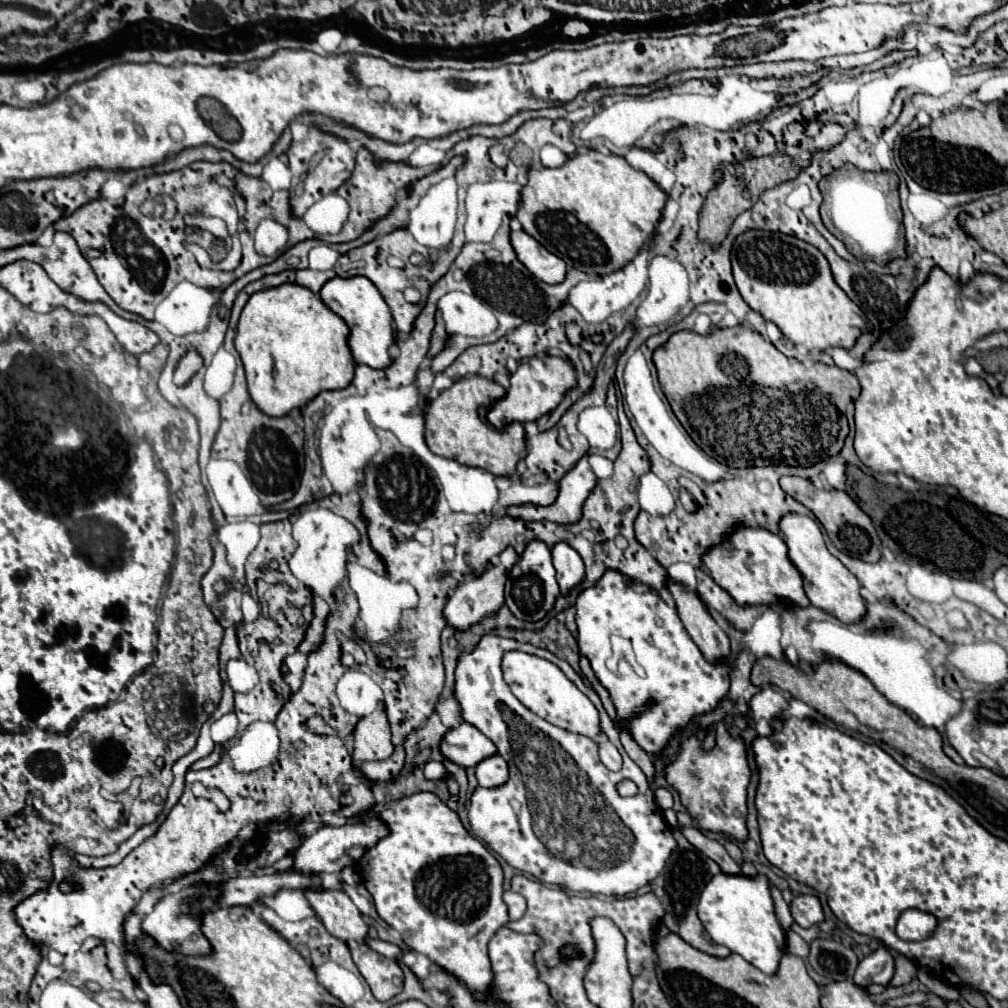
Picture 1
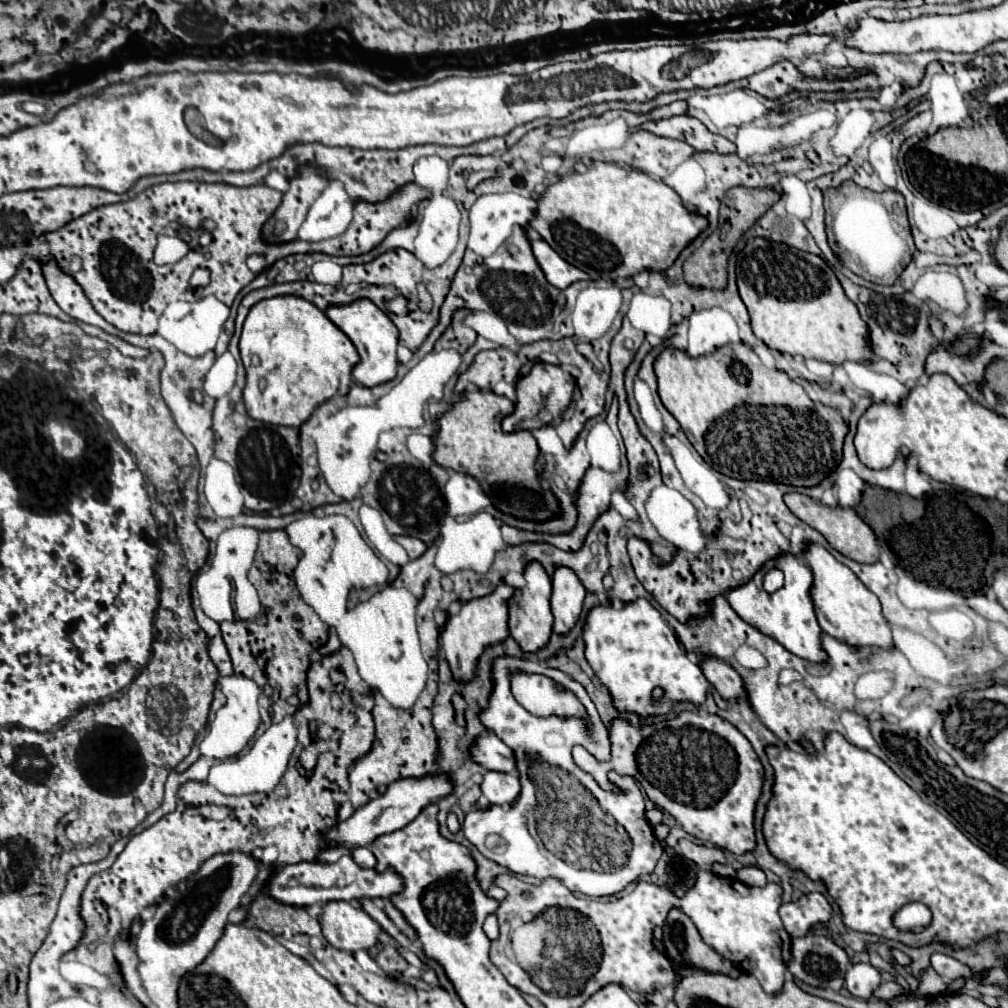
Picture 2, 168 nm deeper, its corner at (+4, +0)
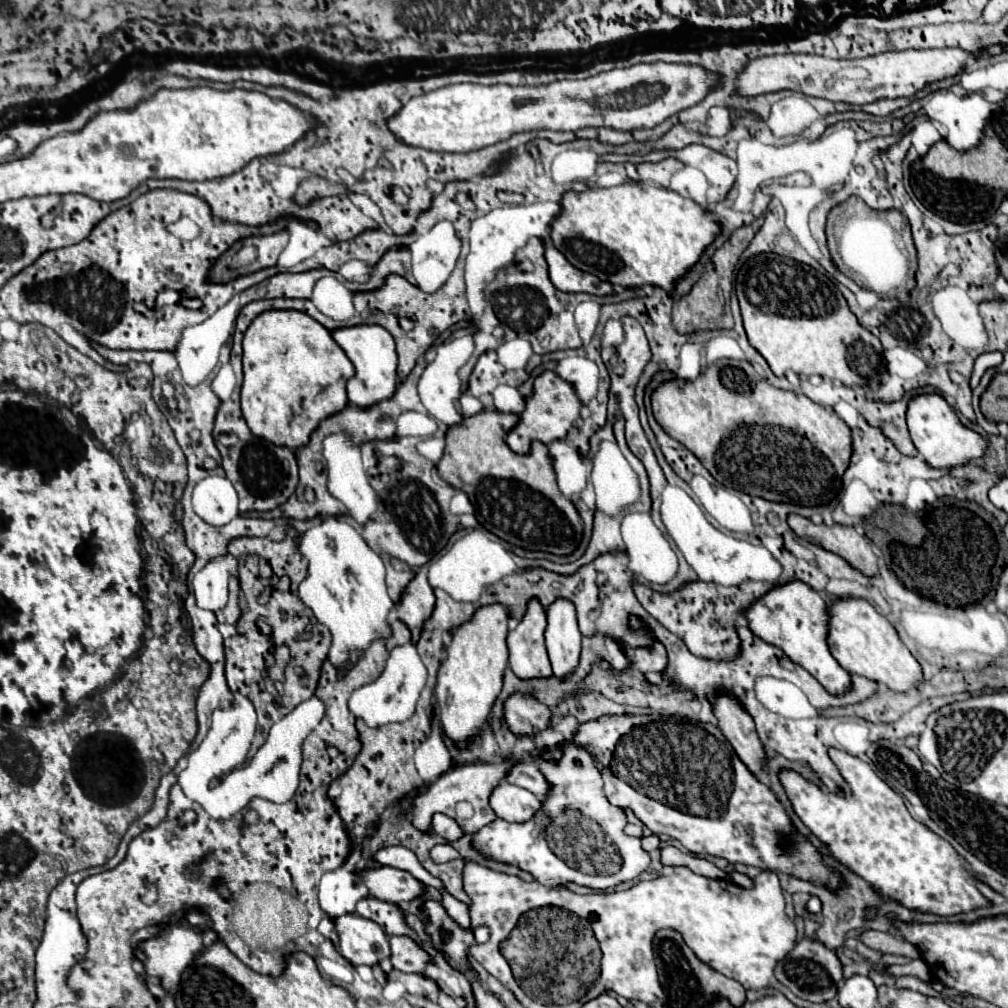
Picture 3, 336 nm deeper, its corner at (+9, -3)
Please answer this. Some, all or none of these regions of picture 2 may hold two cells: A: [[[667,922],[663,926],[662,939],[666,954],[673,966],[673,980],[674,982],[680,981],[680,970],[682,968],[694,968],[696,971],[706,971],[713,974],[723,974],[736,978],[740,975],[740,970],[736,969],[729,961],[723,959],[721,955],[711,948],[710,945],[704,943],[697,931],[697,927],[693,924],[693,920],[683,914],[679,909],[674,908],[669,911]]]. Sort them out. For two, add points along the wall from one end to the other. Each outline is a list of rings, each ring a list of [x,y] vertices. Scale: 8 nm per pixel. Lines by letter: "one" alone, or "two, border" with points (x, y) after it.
A: one

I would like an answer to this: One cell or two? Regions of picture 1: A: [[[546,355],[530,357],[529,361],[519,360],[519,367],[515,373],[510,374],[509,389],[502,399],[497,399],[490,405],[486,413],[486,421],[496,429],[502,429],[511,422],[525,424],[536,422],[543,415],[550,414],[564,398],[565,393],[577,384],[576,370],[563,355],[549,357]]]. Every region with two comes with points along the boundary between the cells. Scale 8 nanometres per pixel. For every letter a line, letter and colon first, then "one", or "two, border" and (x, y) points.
A: one

